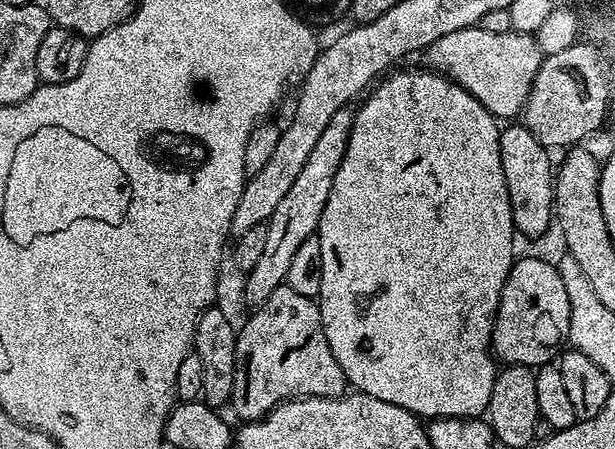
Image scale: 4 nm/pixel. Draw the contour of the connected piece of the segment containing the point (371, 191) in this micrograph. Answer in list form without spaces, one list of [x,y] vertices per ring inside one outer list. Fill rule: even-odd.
[[[428,68],[420,69],[398,69],[393,72],[398,74],[390,73],[382,77],[368,91],[367,97],[360,103],[362,106],[356,107],[347,152],[343,156],[343,164],[339,164],[339,172],[335,172],[335,184],[331,184],[331,196],[327,196],[327,204],[323,208],[323,216],[315,235],[319,240],[319,248],[325,250],[323,288],[319,299],[321,323],[327,336],[327,344],[339,368],[343,368],[346,383],[354,391],[375,396],[375,400],[383,400],[387,404],[395,404],[422,420],[476,418],[488,411],[491,388],[498,372],[498,367],[493,366],[495,358],[491,353],[493,327],[503,284],[515,261],[512,254],[514,228],[511,200],[507,196],[507,180],[503,176],[503,164],[499,156],[501,130],[498,119],[487,112],[487,108],[483,108],[483,104],[479,104],[479,100],[471,96],[471,92],[467,92],[444,74]]]

